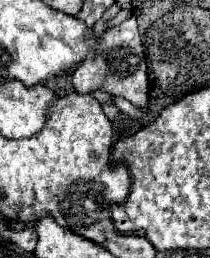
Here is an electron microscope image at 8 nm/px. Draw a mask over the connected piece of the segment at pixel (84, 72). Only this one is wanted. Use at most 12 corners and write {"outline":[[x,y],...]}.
{"outline":[[134,16],[102,34],[72,74],[80,94],[104,90],[148,106]]}

